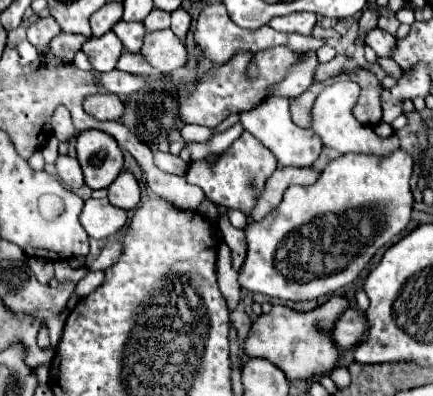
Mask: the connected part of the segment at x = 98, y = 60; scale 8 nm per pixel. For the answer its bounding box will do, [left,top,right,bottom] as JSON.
[81,32,123,72]

